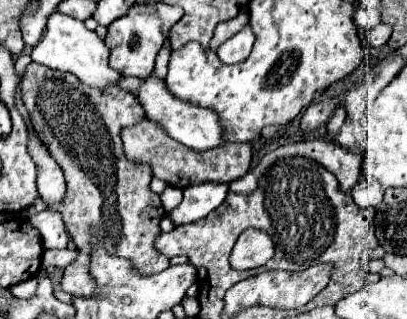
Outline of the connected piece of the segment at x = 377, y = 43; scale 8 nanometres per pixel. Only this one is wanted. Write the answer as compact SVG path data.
M385 23L375 25L375 27L369 29L369 33L367 33L367 41L369 41L371 47L381 47L381 45L385 45L385 43L389 41L389 37L391 37L391 27L387 27Z

